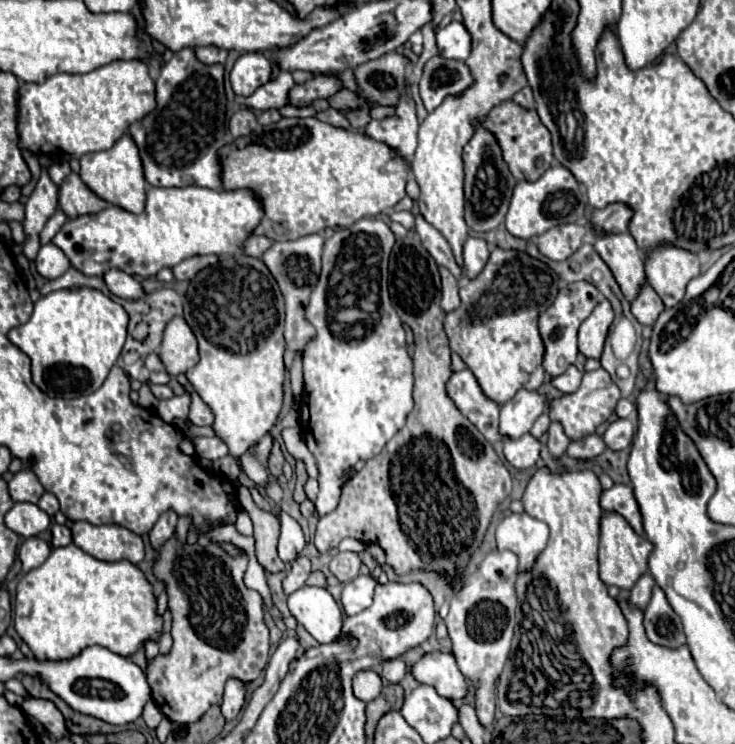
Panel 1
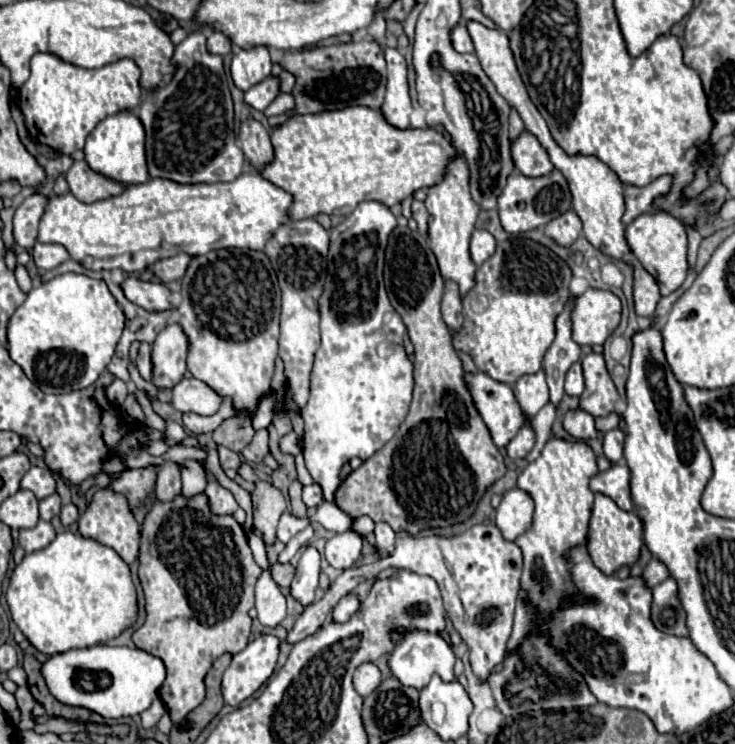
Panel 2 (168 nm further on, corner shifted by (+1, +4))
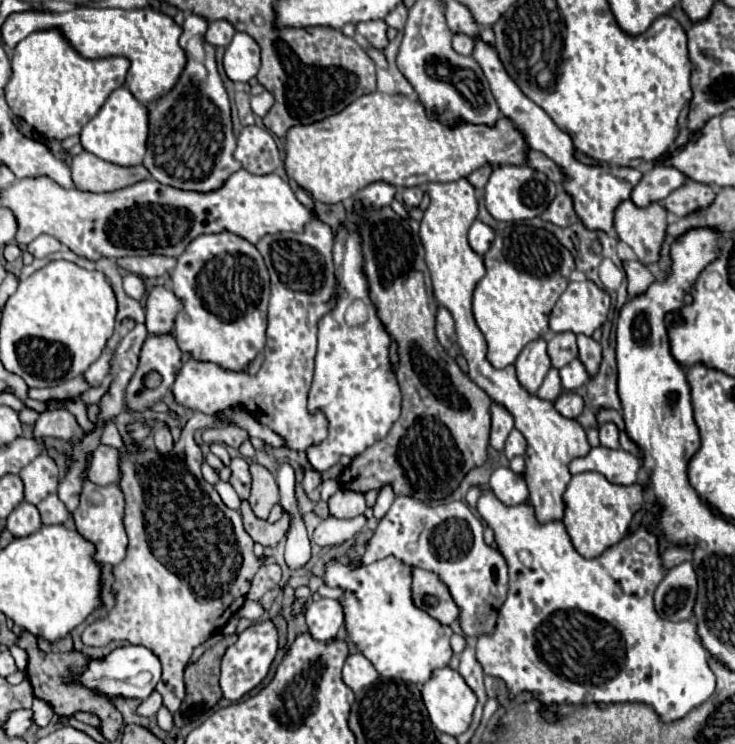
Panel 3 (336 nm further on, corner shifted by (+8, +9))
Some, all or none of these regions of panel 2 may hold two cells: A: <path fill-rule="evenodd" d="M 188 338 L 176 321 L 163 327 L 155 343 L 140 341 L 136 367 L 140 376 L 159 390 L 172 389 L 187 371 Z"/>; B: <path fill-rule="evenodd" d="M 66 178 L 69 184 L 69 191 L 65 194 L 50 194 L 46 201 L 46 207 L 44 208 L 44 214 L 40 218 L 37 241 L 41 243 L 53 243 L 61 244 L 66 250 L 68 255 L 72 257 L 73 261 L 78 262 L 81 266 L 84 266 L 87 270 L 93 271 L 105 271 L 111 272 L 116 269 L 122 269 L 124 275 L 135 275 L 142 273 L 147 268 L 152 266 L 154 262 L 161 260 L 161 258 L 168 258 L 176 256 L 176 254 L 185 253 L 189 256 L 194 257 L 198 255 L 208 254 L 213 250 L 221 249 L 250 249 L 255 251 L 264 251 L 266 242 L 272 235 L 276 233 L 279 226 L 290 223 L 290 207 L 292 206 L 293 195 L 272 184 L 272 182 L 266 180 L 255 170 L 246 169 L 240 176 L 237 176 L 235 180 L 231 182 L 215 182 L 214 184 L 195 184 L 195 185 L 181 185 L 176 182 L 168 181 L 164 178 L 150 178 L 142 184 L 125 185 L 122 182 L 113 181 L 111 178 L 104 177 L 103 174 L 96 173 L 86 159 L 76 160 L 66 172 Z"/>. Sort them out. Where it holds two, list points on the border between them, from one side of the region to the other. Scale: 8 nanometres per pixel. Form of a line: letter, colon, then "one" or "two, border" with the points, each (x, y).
A: two, border (151, 343), (151, 362), (151, 380)
B: two, border (127, 185), (116, 195), (90, 202), (82, 201), (69, 190)

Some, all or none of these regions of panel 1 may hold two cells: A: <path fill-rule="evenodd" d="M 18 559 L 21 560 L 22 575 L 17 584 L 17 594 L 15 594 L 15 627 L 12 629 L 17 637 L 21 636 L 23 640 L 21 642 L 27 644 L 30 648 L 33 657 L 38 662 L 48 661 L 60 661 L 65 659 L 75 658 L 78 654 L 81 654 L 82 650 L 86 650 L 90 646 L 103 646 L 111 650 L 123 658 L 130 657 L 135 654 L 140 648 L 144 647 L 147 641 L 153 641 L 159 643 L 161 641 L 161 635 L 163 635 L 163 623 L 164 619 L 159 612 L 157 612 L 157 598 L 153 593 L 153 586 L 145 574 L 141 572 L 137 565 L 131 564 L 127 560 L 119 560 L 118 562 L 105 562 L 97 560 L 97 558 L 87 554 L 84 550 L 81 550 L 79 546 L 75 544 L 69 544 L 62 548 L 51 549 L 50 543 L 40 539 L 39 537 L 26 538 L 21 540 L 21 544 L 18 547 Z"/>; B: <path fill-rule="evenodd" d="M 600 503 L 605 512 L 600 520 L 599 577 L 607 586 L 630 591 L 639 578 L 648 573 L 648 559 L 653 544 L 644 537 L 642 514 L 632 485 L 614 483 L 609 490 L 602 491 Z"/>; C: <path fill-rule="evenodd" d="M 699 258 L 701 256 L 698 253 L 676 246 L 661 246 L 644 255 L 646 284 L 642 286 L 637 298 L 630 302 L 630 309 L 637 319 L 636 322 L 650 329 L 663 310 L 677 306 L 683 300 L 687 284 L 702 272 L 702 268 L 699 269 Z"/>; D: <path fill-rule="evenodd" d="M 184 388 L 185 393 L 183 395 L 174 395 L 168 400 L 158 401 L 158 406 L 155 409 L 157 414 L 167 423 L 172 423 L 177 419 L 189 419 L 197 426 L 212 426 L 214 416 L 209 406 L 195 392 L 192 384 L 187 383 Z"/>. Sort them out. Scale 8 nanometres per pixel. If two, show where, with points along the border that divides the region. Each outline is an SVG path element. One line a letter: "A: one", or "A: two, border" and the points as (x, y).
A: two, border (52, 549), (50, 554), (39, 565), (22, 574)
B: two, border (605, 512), (618, 513), (636, 533), (643, 535)
C: two, border (646, 283), (651, 286), (666, 307)
D: two, border (185, 393), (189, 397), (188, 418)

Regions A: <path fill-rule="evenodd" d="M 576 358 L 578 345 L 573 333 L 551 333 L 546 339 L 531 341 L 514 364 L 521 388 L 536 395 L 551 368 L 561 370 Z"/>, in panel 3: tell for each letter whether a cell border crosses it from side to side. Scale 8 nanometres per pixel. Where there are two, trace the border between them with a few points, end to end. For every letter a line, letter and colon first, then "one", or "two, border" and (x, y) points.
A: two, border (546, 339), (545, 350), (551, 367)

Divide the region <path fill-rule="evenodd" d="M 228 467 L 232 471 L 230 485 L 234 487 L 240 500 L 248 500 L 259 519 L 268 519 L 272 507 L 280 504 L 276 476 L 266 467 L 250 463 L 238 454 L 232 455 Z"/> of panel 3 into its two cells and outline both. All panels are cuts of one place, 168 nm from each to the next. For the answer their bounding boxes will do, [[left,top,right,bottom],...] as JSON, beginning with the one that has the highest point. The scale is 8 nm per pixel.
[[229,454,252,500],[248,463,280,520]]

